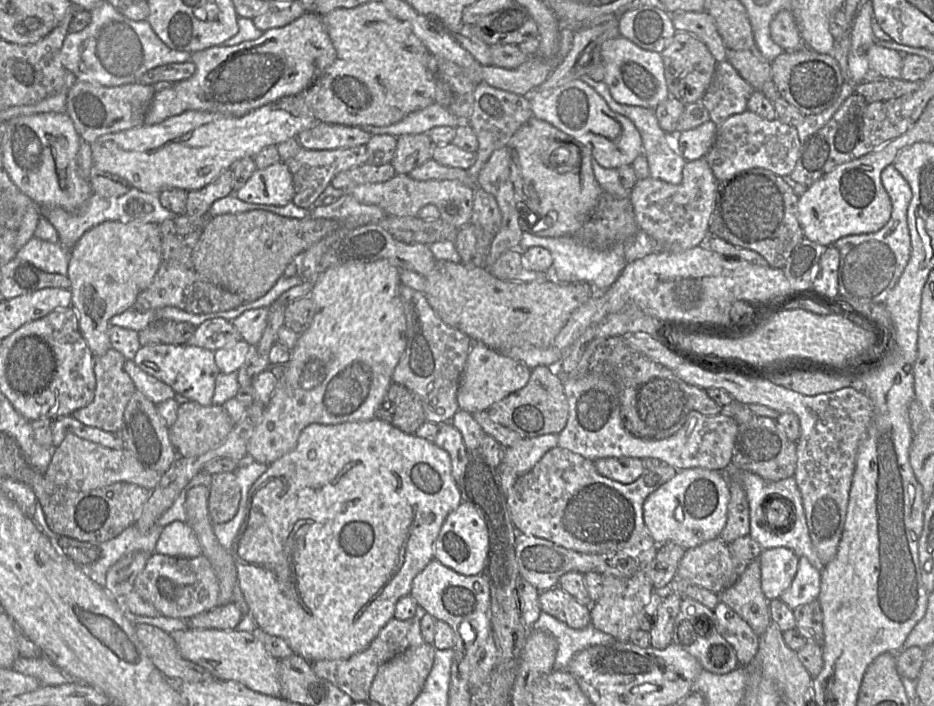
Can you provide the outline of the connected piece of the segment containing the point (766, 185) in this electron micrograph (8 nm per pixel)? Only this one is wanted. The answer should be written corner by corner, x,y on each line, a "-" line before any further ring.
763,168
743,171
729,180
718,181
714,210
709,223
712,236
760,254
773,268
783,268
794,248
804,238
797,218
798,196
783,177

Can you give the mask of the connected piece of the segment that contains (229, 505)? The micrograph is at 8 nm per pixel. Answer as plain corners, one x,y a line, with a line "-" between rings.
234,472
212,475
208,510
213,524
230,521
237,513
241,488

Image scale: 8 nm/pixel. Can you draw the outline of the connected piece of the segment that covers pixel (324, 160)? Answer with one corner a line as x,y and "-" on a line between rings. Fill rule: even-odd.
366,145
348,148
337,148
332,150
309,150
302,148
298,153
283,162
289,168
294,185
293,203
304,209
308,209
330,184
335,175
368,162

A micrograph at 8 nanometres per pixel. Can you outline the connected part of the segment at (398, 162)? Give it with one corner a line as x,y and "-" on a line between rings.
428,133
398,136
395,156
391,161
395,173
408,175
414,168
432,159
434,146

